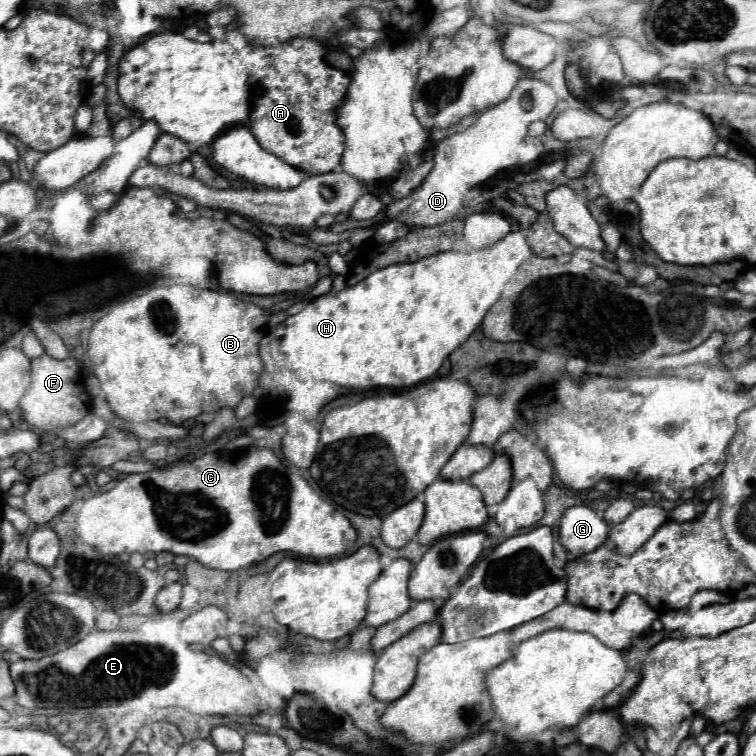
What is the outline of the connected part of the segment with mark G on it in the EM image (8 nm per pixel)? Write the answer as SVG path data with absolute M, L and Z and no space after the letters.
M574 505L560 519L560 543L572 555L584 555L606 543L610 527L606 519L586 505Z

